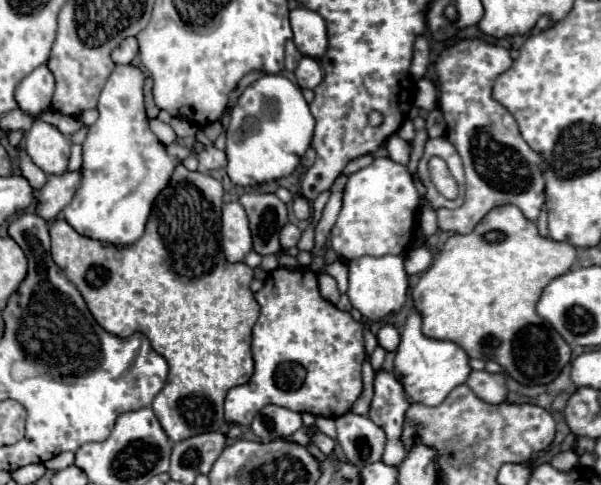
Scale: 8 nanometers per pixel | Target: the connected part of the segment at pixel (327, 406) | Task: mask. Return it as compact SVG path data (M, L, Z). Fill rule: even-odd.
M278 267L268 273L264 287L254 297L260 303L260 317L252 329L254 373L248 383L228 391L226 421L250 425L256 411L268 403L324 417L340 417L350 411L362 393L362 325L320 297L316 273L310 269Z

